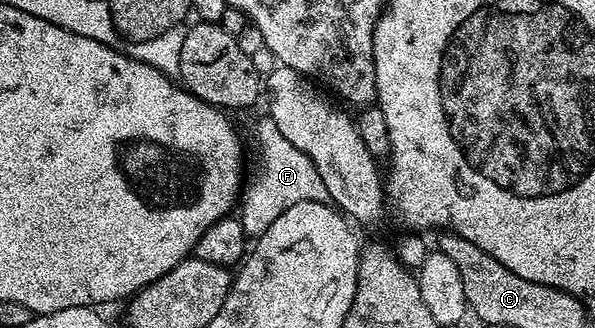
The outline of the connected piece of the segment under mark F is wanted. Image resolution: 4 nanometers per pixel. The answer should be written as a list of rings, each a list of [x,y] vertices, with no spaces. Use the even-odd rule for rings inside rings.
[[[269,115],[263,116],[257,127],[257,143],[259,145],[259,167],[250,185],[244,190],[239,218],[248,236],[258,237],[263,235],[269,225],[277,221],[286,209],[301,201],[317,201],[324,203],[329,201],[328,190],[317,173],[313,161],[307,154],[302,153],[295,145],[290,144],[281,134],[281,129]]]

